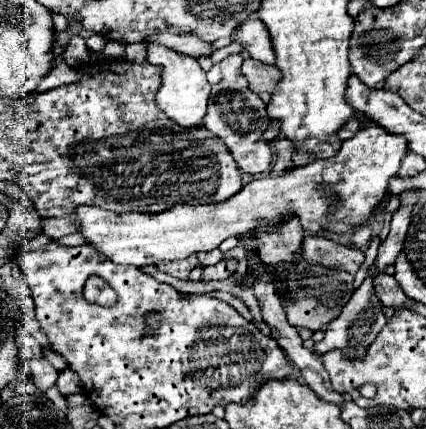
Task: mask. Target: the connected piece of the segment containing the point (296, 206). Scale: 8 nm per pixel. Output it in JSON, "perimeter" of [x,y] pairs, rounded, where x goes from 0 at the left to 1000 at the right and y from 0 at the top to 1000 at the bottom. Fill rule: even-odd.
{"perimeter":[[[859,277],[850,296],[836,305],[826,324],[812,324],[798,343],[798,352],[779,371],[742,371],[714,389],[690,389],[671,408],[648,408],[648,413],[615,413],[601,417],[582,431],[573,431],[545,464],[531,464],[526,473],[502,473],[502,478],[413,478],[394,492],[380,497],[263,497],[244,492],[235,483],[183,483],[174,492],[174,515],[188,529],[188,543],[207,557],[207,571],[235,585],[254,608],[263,613],[291,613],[291,618],[371,618],[376,608],[408,608],[408,604],[432,604],[451,590],[465,585],[498,585],[512,576],[526,557],[535,552],[559,552],[573,543],[592,543],[606,529],[610,510],[624,510],[634,520],[653,520],[681,501],[700,501],[709,515],[709,529],[728,543],[746,543],[756,534],[775,534],[789,543],[822,538],[831,529],[845,529],[869,515],[878,487],[887,473],[906,459],[911,445],[911,422],[934,403],[944,366],[958,357],[958,333],[944,315],[911,310],[901,296],[887,287]],[[761,445],[770,450],[784,445],[793,459],[793,487],[789,497],[770,501],[770,469],[761,464]]]}

